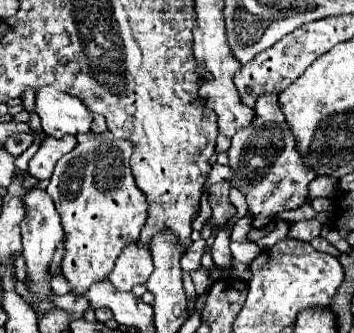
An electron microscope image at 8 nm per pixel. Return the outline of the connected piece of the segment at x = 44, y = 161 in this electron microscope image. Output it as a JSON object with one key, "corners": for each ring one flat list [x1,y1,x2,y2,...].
{"corners":[[46,137,46,139,40,143,38,153,30,159,28,171,30,171,36,179,40,179,40,181,42,181,42,179,50,179,56,161,58,161,62,155,70,153,74,147,76,147,76,137,62,137,62,139]]}

